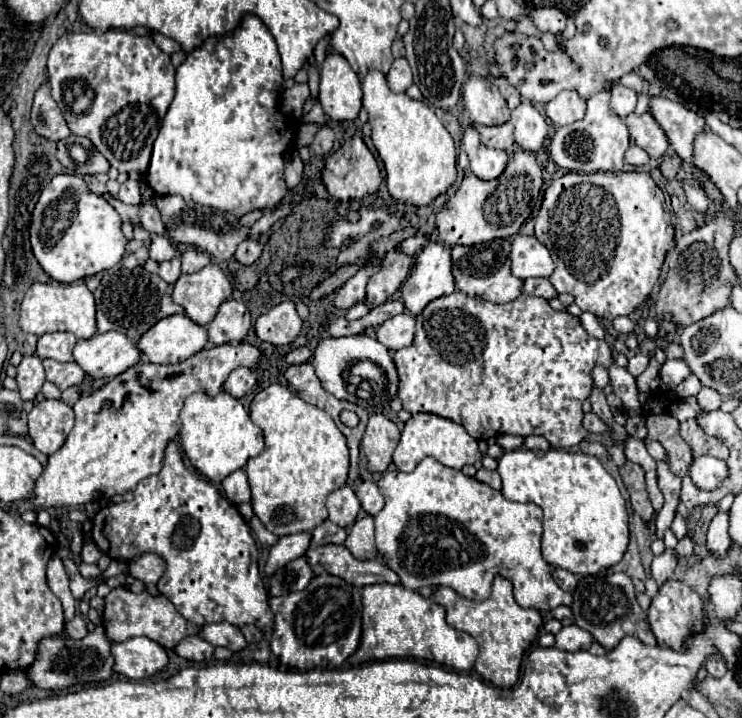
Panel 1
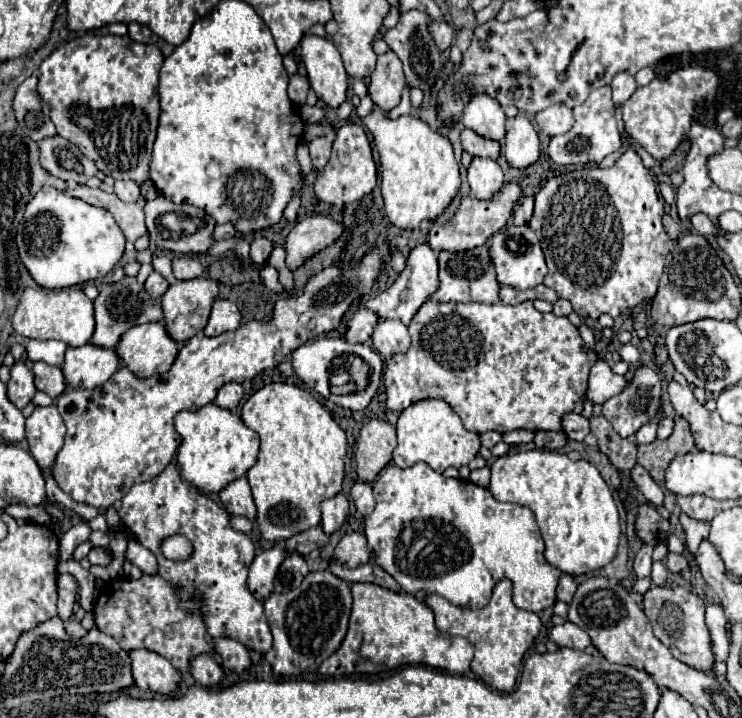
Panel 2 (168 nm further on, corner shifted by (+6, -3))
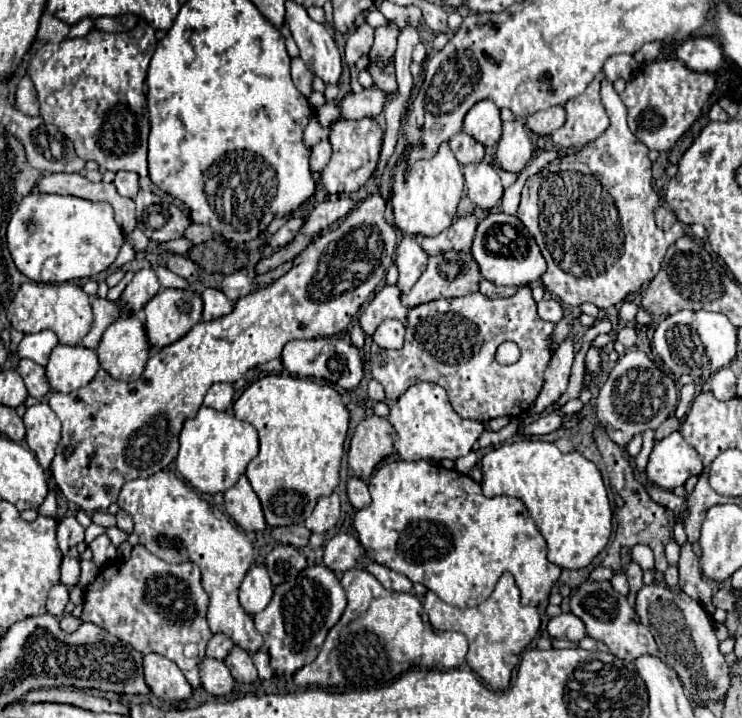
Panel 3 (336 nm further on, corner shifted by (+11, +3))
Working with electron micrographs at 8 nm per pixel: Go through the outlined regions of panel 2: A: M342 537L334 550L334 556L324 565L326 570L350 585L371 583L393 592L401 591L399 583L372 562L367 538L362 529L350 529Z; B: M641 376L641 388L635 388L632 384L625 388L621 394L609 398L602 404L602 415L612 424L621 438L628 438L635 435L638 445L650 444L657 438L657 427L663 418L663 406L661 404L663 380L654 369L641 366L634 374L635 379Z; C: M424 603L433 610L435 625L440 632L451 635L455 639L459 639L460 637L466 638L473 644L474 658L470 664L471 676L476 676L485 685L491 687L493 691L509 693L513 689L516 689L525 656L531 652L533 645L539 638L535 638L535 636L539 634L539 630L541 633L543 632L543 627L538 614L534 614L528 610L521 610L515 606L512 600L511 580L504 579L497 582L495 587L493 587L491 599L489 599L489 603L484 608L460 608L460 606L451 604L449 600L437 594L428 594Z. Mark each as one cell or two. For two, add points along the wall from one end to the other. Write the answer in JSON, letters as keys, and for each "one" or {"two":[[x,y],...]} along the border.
{"A":{"two":[[333,557],[341,564],[352,568],[371,562]]},"B":{"two":[[661,404],[650,419],[633,434]]},"C":"one"}

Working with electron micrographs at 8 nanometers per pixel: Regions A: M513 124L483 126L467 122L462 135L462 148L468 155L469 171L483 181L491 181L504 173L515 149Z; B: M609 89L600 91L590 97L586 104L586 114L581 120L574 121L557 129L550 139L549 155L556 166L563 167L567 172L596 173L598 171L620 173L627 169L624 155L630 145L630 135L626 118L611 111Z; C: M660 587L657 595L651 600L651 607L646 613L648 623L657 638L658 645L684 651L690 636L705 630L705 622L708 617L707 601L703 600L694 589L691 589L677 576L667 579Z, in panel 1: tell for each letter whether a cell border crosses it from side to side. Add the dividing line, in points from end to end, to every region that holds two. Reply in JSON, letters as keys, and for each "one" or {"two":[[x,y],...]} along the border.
{"A":{"two":[[475,125],[479,139],[483,144],[487,147],[499,148],[510,153]]},"B":"one","C":"one"}

